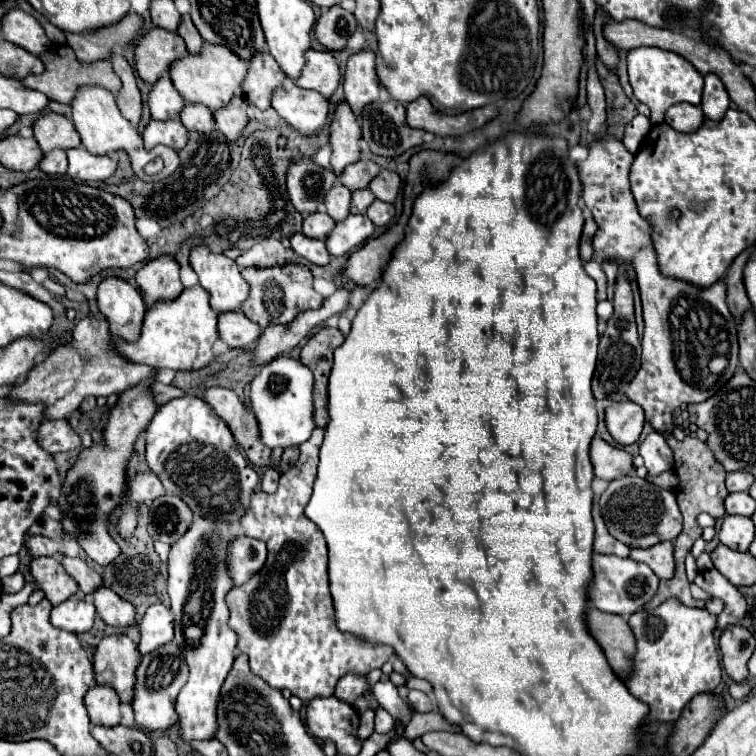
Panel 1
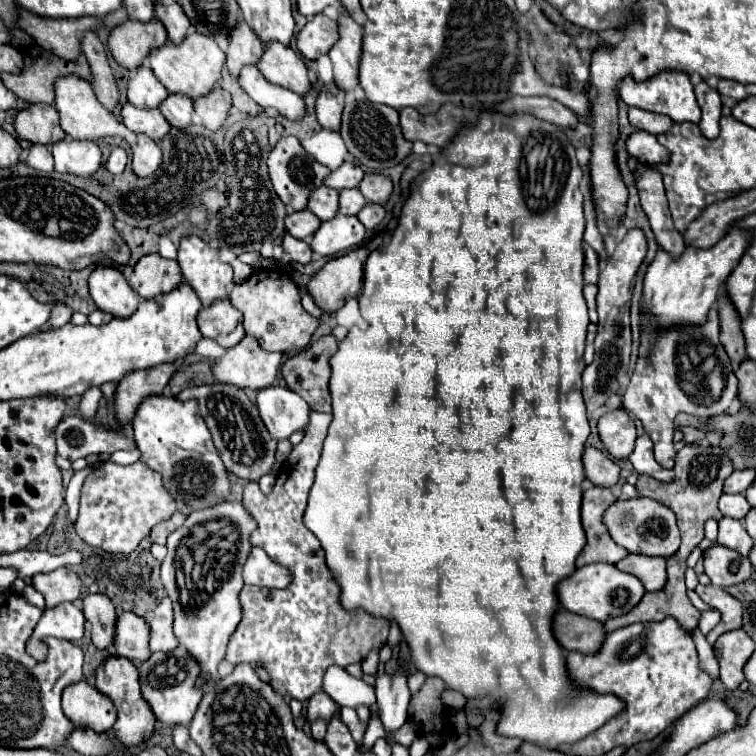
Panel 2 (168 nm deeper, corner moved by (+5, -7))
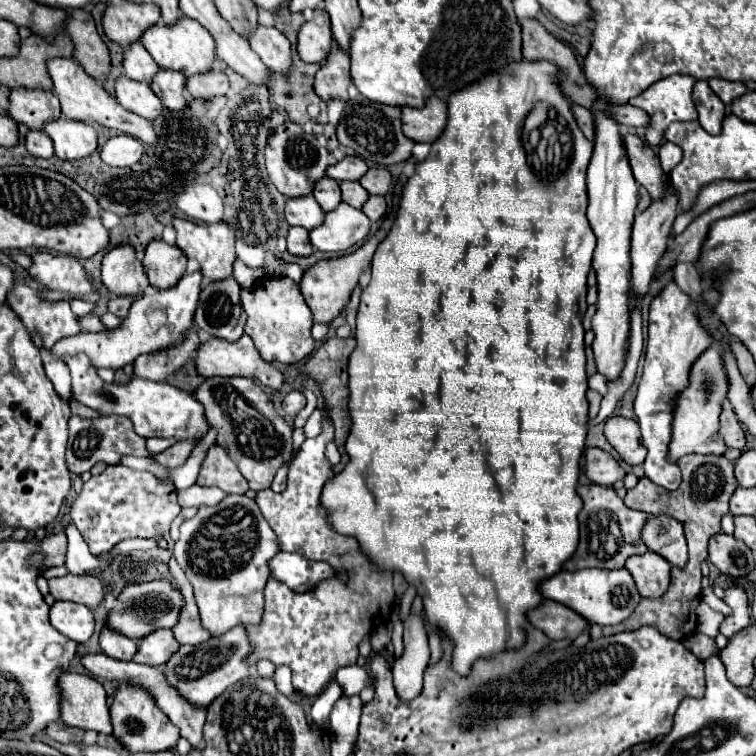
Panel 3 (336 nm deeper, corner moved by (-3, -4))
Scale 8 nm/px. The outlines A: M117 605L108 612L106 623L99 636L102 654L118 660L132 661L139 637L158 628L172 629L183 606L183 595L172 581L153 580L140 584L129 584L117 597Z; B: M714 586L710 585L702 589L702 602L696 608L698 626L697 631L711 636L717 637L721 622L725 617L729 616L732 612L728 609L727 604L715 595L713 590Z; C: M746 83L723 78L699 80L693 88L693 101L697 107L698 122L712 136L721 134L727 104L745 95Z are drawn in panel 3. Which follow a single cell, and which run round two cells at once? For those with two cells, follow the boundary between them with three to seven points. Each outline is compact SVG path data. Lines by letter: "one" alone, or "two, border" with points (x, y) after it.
A: two, border (105, 623), (117, 631), (129, 635), (135, 641)
B: two, border (702, 601), (705, 601), (726, 616)
C: two, border (708, 81), (707, 83), (710, 88), (726, 104)

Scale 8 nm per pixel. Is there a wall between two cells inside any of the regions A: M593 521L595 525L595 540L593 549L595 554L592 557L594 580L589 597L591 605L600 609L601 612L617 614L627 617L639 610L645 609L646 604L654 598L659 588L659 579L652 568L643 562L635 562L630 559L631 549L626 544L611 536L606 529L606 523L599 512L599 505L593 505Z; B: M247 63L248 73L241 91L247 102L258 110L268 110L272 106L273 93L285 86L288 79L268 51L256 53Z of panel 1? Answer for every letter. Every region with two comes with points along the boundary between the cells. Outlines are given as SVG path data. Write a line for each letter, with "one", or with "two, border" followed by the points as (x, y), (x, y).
A: two, border (595, 553), (608, 553), (628, 557)
B: one

